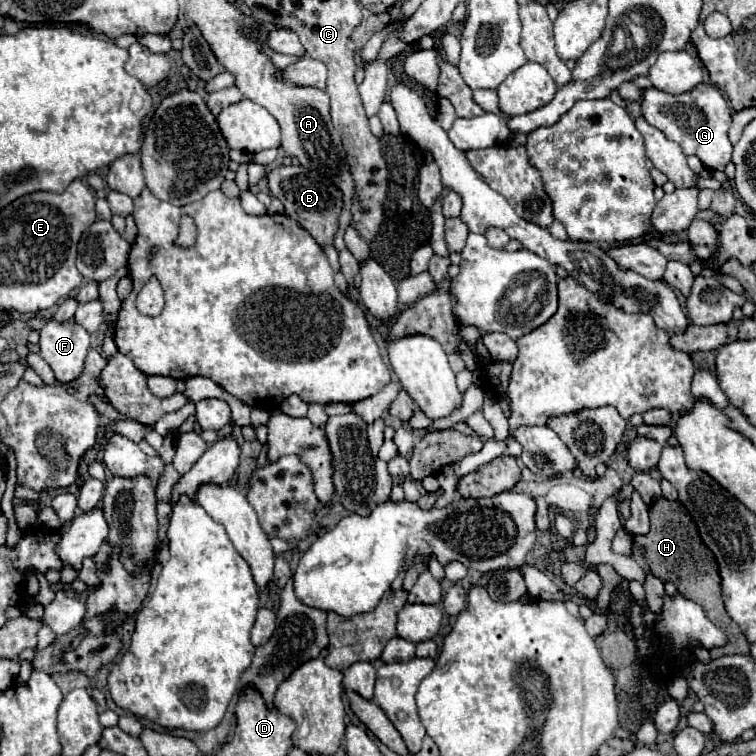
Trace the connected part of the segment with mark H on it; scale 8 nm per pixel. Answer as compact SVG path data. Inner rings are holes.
M659 498L649 506L649 518L651 518L651 530L645 536L635 536L633 546L643 548L645 562L653 576L661 578L663 582L673 582L681 596L687 600L697 602L705 616L719 628L725 630L729 642L721 648L711 648L711 658L719 658L723 654L749 654L749 642L739 632L739 626L727 616L721 600L721 588L719 588L719 570L715 564L715 556L703 546L695 522L679 502L669 502L665 498Z

